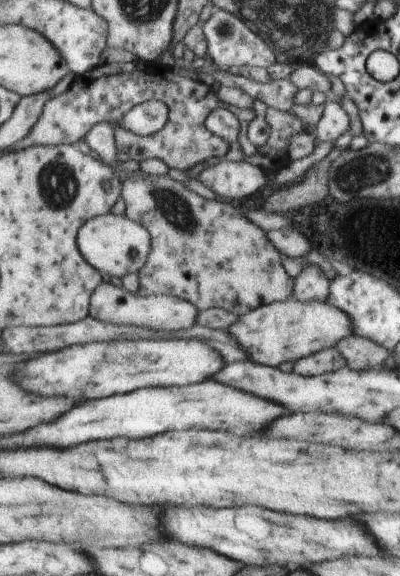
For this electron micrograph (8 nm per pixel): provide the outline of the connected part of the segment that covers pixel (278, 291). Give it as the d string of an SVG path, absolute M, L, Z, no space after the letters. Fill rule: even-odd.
M138 170L130 176L124 180L126 214L142 223L153 235L153 252L149 256L149 264L138 274L141 285L138 294L143 297L174 295L194 303L202 311L220 307L240 316L260 305L290 300L290 294L293 293L292 277L282 268L279 250L266 238L267 232L244 218L240 209L236 210L234 205L226 204L226 200L206 200L168 174L154 175Z

